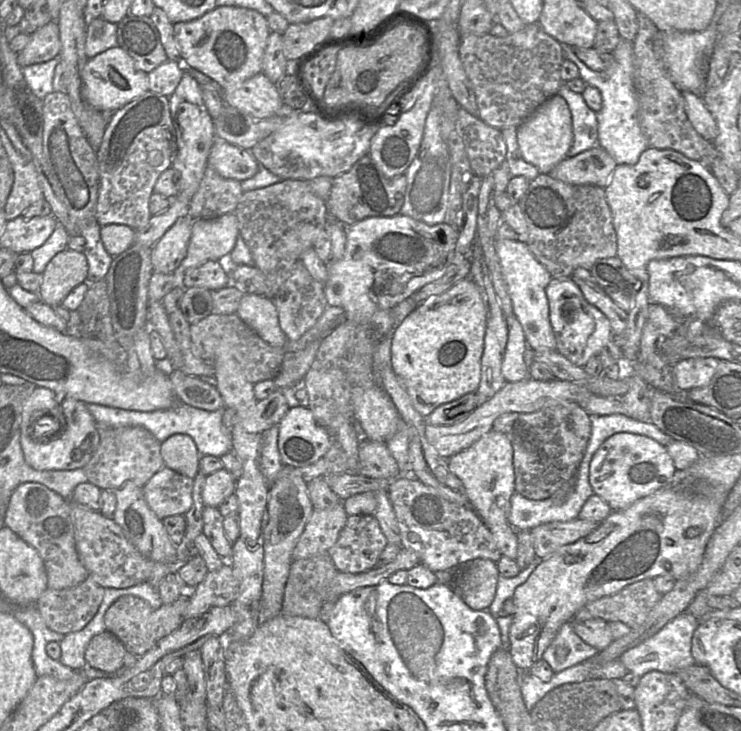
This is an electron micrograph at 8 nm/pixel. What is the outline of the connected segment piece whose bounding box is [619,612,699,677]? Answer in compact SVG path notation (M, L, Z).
M687 612L681 613L669 621L654 636L625 651L619 660L626 666L628 672L639 677L651 671L677 673L683 668L696 664L691 653L691 645L692 636L698 624L698 619L692 615Z

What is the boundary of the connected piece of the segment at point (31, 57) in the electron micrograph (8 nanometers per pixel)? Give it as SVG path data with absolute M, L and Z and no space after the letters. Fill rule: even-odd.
M52 21L30 34L28 44L17 53L17 63L22 68L46 62L58 57L60 49L58 24Z

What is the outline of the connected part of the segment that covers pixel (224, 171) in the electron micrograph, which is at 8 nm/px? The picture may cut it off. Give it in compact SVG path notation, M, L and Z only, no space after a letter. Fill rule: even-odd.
M219 139L210 149L207 164L220 176L239 182L252 178L259 167L249 150Z

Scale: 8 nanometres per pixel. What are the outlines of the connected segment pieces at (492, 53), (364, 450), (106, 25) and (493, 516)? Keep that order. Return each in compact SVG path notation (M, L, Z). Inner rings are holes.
M533 23L504 37L490 33L461 35L459 58L475 92L479 118L501 131L506 144L505 163L510 175L533 180L539 170L523 159L517 142L517 128L541 104L557 95L562 83L562 44Z
M361 438L358 446L358 474L371 478L398 478L402 475L387 443Z
M101 17L87 20L85 54L92 58L97 54L117 46L117 24Z
M494 430L482 435L468 448L447 459L447 465L463 484L470 507L491 532L501 556L515 559L516 531L508 522L510 497L514 491L513 450L508 437Z

